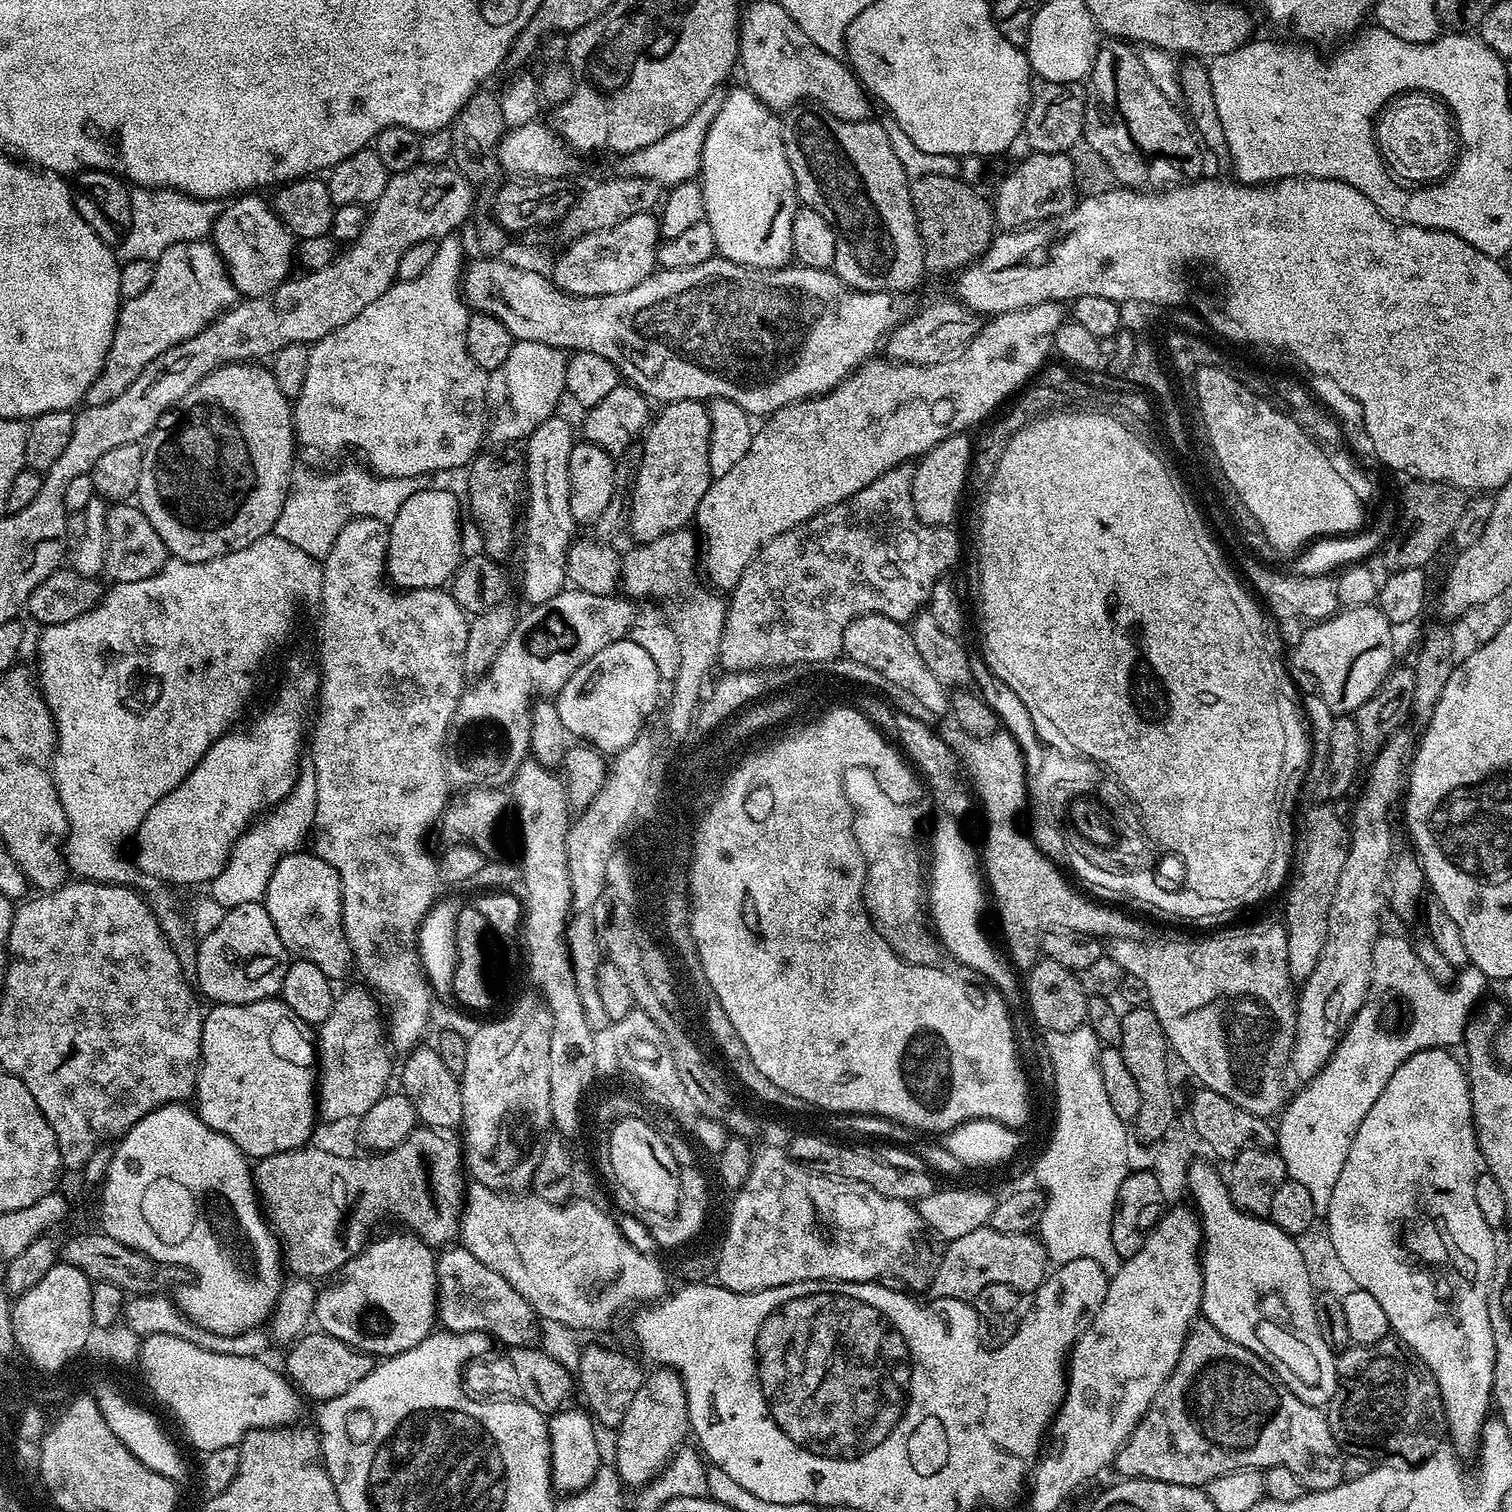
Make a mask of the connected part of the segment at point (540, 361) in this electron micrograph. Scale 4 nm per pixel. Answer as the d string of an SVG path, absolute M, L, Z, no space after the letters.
M515 341L510 350L510 358L502 362L494 371L488 373L486 398L490 423L486 436L496 446L512 446L520 440L527 441L528 436L542 422L546 422L557 411L560 399L565 399L566 366L568 356L561 349L546 346L542 342Z

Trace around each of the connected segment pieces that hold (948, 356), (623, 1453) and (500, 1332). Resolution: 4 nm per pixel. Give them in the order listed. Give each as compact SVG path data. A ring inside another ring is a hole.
M952 300L932 304L917 316L905 319L886 338L887 359L897 364L940 364L944 360L951 360L960 349L966 347L980 331L982 320L972 309Z
M660 1366L652 1372L634 1394L615 1433L614 1470L627 1487L640 1488L651 1481L683 1447L690 1434L684 1380L672 1368Z
M463 1246L445 1247L437 1255L436 1315L443 1331L485 1332L493 1341L508 1344L509 1349L535 1345L541 1335L541 1321L530 1302L526 1302L502 1274L478 1262Z

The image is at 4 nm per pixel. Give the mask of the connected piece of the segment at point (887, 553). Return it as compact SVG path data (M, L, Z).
M900 464L897 468L886 470L886 474L882 474L874 482L870 482L870 486L858 490L858 494L854 494L850 498L830 506L814 518L778 534L770 542L766 542L760 547L760 551L746 566L746 570L736 587L731 589L730 599L726 604L728 613L724 619L724 633L718 657L721 669L729 672L754 672L762 668L780 668L784 664L814 664L819 666L827 660L841 659L844 651L844 631L846 626L850 626L852 620L856 620L860 616L878 614L891 620L908 622L922 611L927 605L936 582L945 579L951 573L948 571L955 566L956 559L960 556L960 540L951 532L953 530L951 527L935 528L932 524L924 524L918 518L912 501L912 473L913 469L908 464Z

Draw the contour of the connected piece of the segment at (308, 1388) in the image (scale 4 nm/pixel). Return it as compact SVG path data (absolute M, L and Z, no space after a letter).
M312 1330L300 1336L287 1350L289 1352L282 1365L283 1371L307 1399L309 1396L310 1399L316 1400L315 1402L346 1394L346 1390L354 1386L354 1382L362 1382L362 1378L366 1378L366 1374L370 1374L374 1367L373 1357L346 1346L346 1342L338 1342L338 1338L319 1330Z

